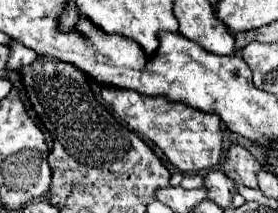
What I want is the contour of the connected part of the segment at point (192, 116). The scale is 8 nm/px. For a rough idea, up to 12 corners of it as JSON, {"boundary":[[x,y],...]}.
{"boundary":[[105,87],[114,115],[183,173],[223,157],[221,119]]}

